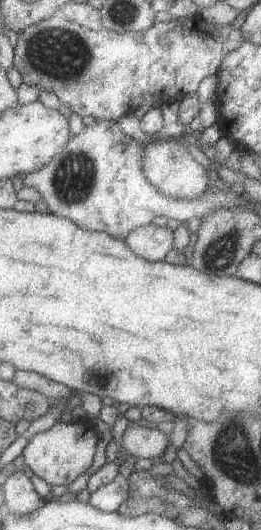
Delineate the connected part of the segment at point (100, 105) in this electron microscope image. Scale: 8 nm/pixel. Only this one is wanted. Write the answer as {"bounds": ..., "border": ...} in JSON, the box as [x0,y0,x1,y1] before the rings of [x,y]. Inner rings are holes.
{"bounds":[16,16,245,121],"border":[[[54,16],[54,18],[48,18],[36,26],[31,26],[26,32],[21,33],[20,44],[17,46],[16,54],[16,67],[23,75],[23,82],[27,85],[33,86],[40,91],[54,92],[59,96],[62,103],[69,105],[80,116],[92,116],[95,120],[112,120],[117,121],[123,114],[129,114],[134,112],[142,105],[142,96],[146,94],[152,94],[155,100],[162,103],[170,103],[173,101],[182,101],[183,98],[192,96],[194,92],[198,90],[198,84],[206,78],[206,76],[212,76],[217,74],[222,68],[222,62],[224,58],[238,50],[245,39],[241,29],[233,28],[231,25],[218,25],[215,23],[206,22],[201,16],[197,17],[176,17],[170,21],[159,22],[156,21],[146,32],[125,32],[120,34],[110,30],[93,31],[89,28],[84,28],[83,24],[79,22],[72,22],[66,19],[64,16]]]}

